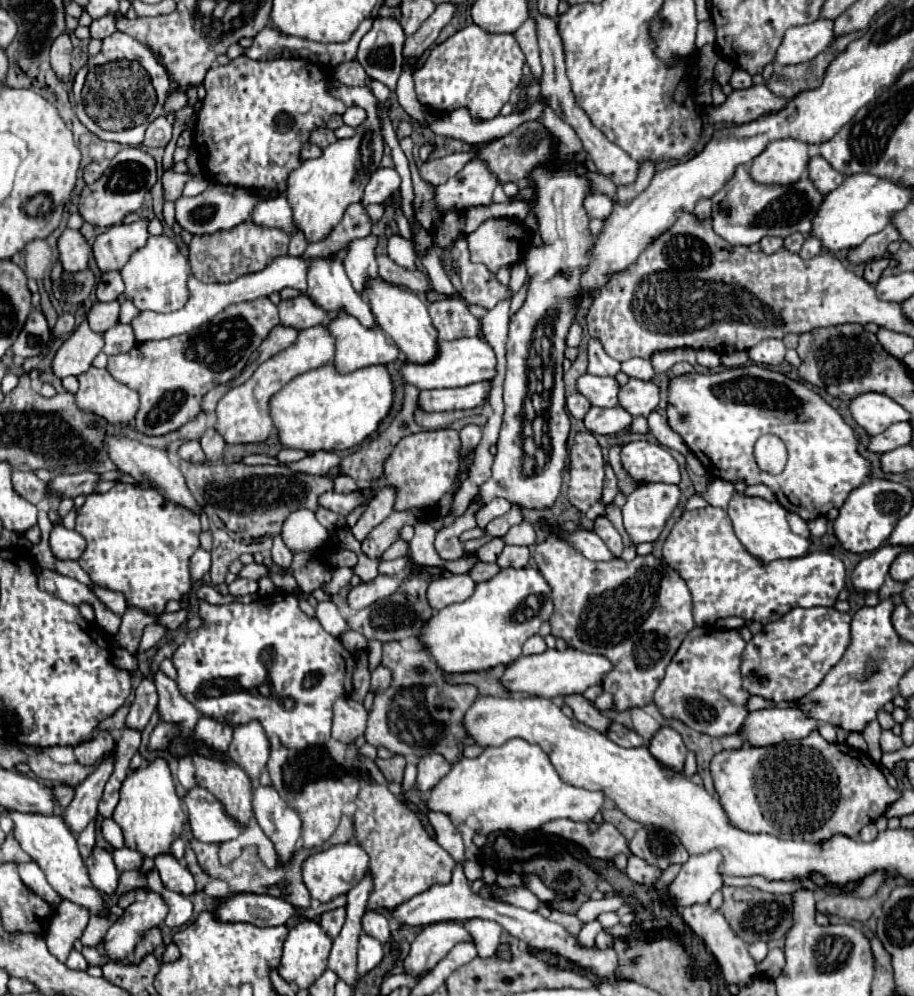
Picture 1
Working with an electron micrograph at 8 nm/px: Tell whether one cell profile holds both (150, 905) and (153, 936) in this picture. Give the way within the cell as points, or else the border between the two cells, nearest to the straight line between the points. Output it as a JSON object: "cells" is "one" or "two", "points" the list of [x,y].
{"cells":"two","points":[[131,962],[132,955],[134,954],[136,945],[142,940],[142,935],[145,935],[146,931],[159,927]]}

